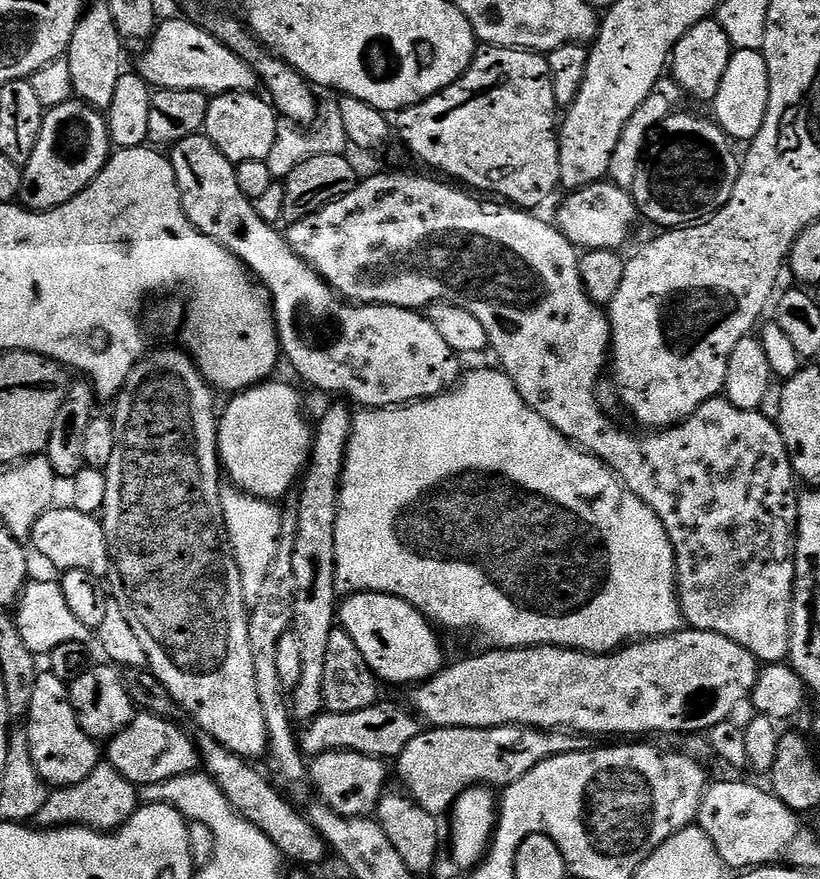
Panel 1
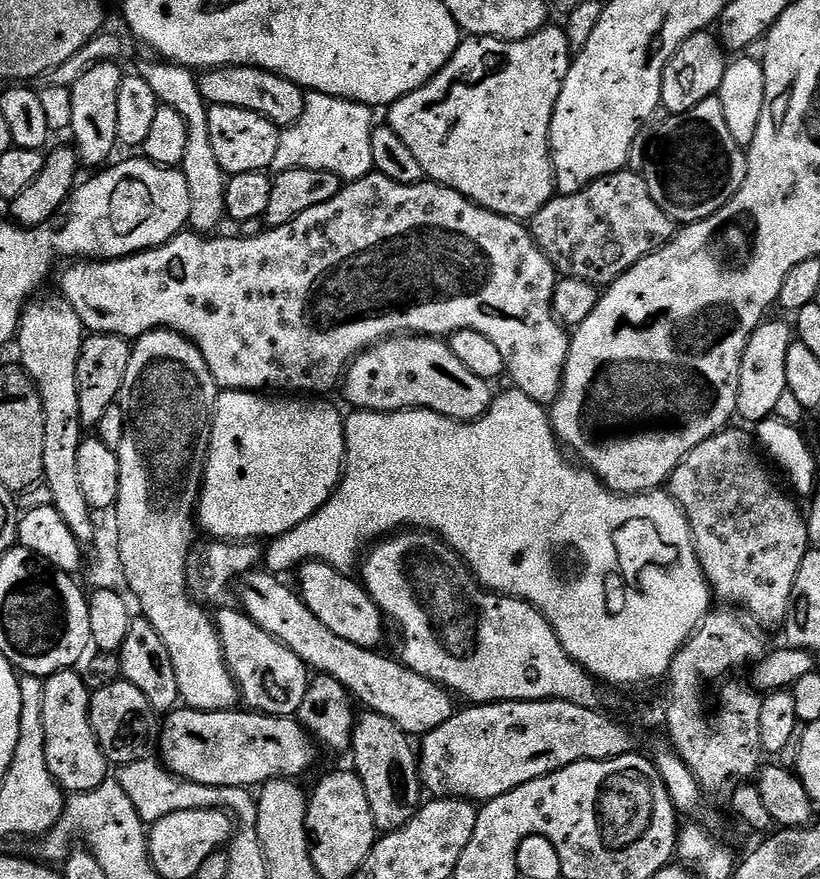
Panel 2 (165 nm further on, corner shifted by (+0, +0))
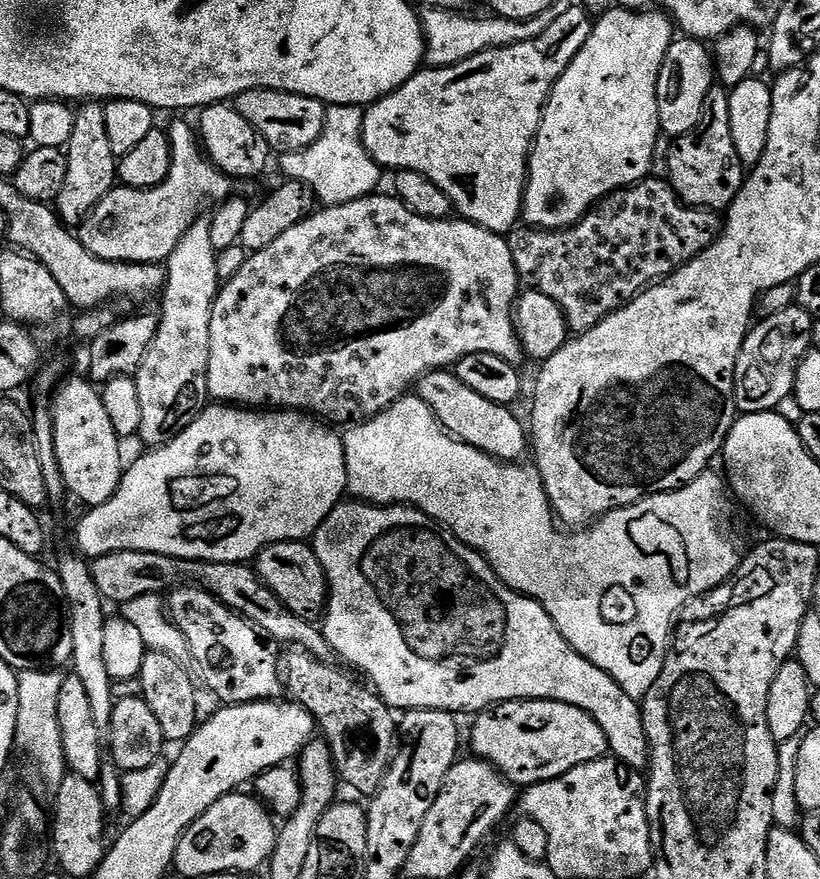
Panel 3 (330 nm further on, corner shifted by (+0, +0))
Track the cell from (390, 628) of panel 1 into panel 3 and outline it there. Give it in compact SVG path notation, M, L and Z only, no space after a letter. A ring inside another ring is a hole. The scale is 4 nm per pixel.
M283 540L261 550L254 567L269 588L290 609L304 620L323 617L328 602L328 576L318 562L318 554L311 543Z

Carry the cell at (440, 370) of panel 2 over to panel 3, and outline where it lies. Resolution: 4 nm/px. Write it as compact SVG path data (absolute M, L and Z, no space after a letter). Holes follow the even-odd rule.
M455 371L428 372L418 381L418 394L426 406L434 410L440 425L463 444L474 446L496 460L520 462L525 459L524 451L530 448L525 421L523 424L509 405L490 402L490 398L474 394L474 390L470 390L470 386L466 386L466 382L462 382Z

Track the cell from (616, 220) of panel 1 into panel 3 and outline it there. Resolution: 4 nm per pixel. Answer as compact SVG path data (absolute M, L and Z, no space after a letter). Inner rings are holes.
M645 178L639 180L636 184L631 184L628 188L619 188L616 192L612 192L609 196L604 197L596 203L584 215L579 222L572 225L571 228L533 228L531 226L517 226L507 233L506 239L510 246L510 254L514 258L514 266L516 273L520 276L521 281L531 291L546 294L546 298L554 298L554 302L558 302L558 306L562 306L562 314L568 323L569 333L579 334L589 332L594 326L598 326L598 322L602 322L610 314L614 314L620 308L625 308L632 299L646 288L651 288L654 284L659 284L666 277L672 276L682 266L686 266L686 262L690 262L698 254L702 254L702 250L706 250L713 242L722 234L722 216L719 211L710 208L692 208L688 204L683 204L677 198L676 192L672 189L672 185L667 179L652 180L653 178Z

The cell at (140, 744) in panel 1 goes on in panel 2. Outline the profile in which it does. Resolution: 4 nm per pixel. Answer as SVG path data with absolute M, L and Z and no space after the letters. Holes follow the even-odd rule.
M187 706L177 707L163 717L158 741L158 760L173 776L200 786L259 789L267 780L300 778L312 768L318 745L309 736L299 719L290 716L268 716L251 710L226 712L199 712Z

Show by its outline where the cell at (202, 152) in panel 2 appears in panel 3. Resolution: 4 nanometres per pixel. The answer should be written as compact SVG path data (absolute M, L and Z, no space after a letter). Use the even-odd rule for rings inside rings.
M201 218L199 220L196 220L191 226L190 230L186 232L186 234L183 236L182 239L178 242L178 246L176 249L173 250L173 252L170 253L170 255L167 258L166 261L166 279L164 281L164 287L162 289L162 300L165 300L164 309L161 310L161 312L158 312L158 319L160 321L160 325L158 326L158 330L156 331L156 337L154 338L154 342L150 346L150 350L146 354L146 358L142 363L140 364L140 368L136 373L134 373L134 379L136 382L136 385L138 386L138 402L142 406L142 426L140 427L140 434L138 437L139 443L142 442L144 446L159 446L161 444L168 444L175 436L178 434L182 434L182 430L186 430L186 426L190 426L190 422L194 422L194 418L198 418L201 416L202 413L204 413L204 409L209 407L210 404L210 397L208 395L208 363L210 362L210 318L212 317L212 303L216 301L216 296L220 293L220 289L222 287L222 275L220 276L220 264L218 261L218 253L216 250L216 247L214 246L214 242L210 242L210 219L208 218Z

